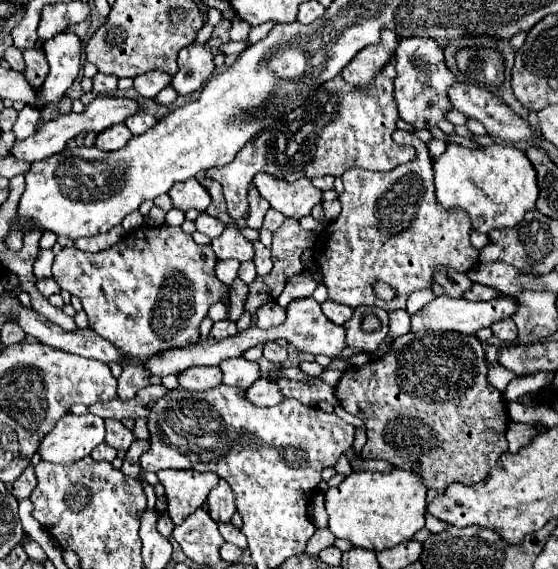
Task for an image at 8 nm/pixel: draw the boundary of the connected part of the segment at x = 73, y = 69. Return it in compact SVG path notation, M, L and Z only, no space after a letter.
M66 33L54 35L42 43L50 71L38 89L36 101L30 103L30 107L44 109L62 99L80 71L80 45L82 41L76 35Z

